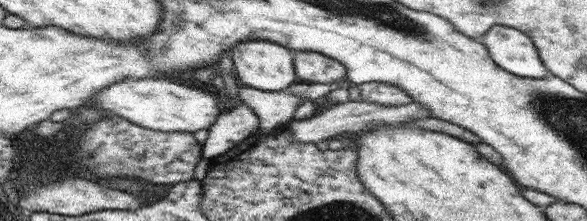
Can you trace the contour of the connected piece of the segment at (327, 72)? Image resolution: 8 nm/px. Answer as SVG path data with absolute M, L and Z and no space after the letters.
M317 52L294 53L294 70L299 81L319 84L331 84L346 75L341 62Z

